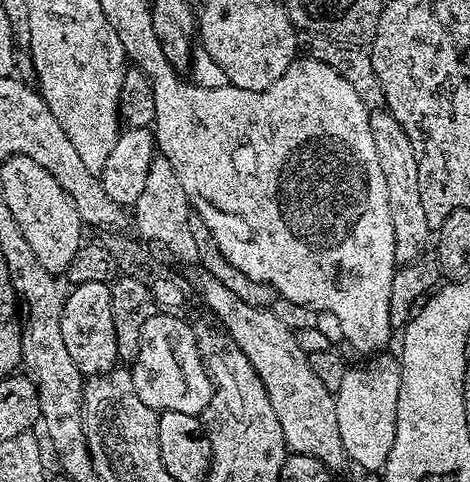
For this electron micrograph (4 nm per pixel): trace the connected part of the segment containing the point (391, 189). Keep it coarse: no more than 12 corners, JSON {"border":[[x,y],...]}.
{"border":[[387,108],[369,116],[397,262],[430,245],[418,159]]}

